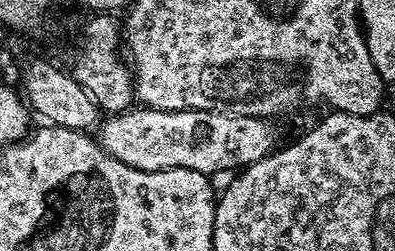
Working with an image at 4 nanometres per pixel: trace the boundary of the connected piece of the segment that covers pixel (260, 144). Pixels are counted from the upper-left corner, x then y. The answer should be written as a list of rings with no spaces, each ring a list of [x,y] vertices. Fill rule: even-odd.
[[[141,106],[139,109],[109,114],[99,124],[98,142],[103,151],[134,169],[165,171],[181,167],[194,169],[198,173],[212,177],[215,176],[215,171],[235,172],[272,154],[274,144],[269,125],[268,119],[255,119],[249,115],[230,115],[223,111],[155,111],[153,107]]]

